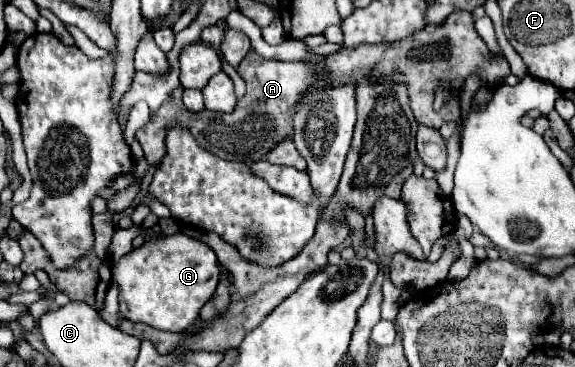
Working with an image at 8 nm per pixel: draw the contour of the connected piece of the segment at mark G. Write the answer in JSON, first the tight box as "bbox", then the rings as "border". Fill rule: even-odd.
{"bbox":[111,233,221,333],"border":[[[173,233],[145,241],[139,249],[123,255],[111,273],[119,285],[119,309],[125,319],[181,333],[195,323],[201,307],[215,293],[221,269],[211,247],[185,233]]]}

